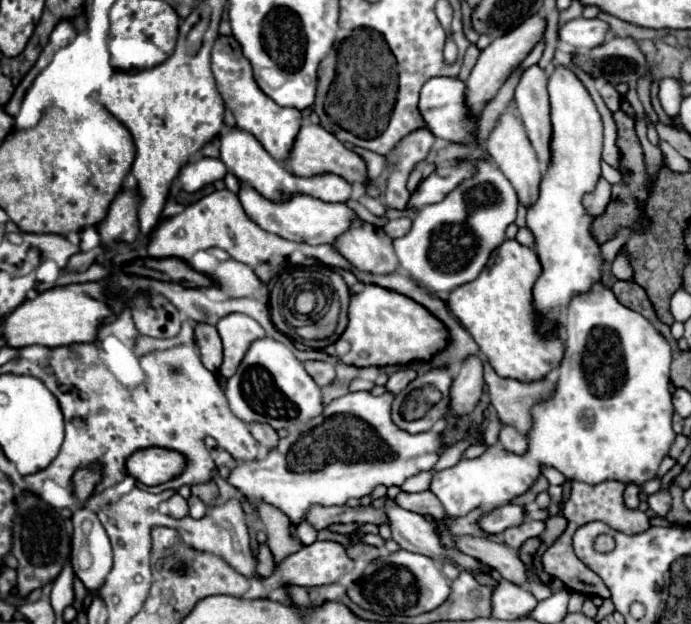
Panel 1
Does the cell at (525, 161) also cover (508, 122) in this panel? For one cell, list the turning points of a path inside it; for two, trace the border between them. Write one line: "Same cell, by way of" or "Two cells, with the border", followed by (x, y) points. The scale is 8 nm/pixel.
Same cell, by way of (519, 142)

